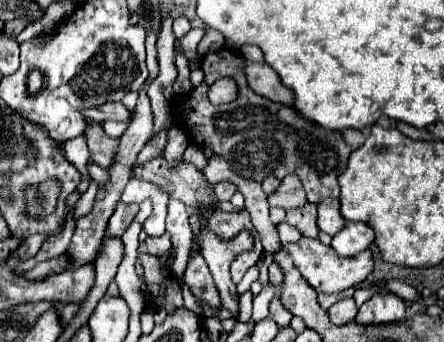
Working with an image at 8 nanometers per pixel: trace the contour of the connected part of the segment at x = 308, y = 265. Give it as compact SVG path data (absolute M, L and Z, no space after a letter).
M300 238L294 244L284 244L286 250L290 252L296 268L300 270L302 278L316 290L316 292L324 292L324 294L338 294L344 292L350 286L360 284L362 280L366 280L366 276L372 272L372 258L370 258L370 250L364 250L352 258L340 258L338 254L334 254L334 250L330 250L330 246L324 246L318 238Z

